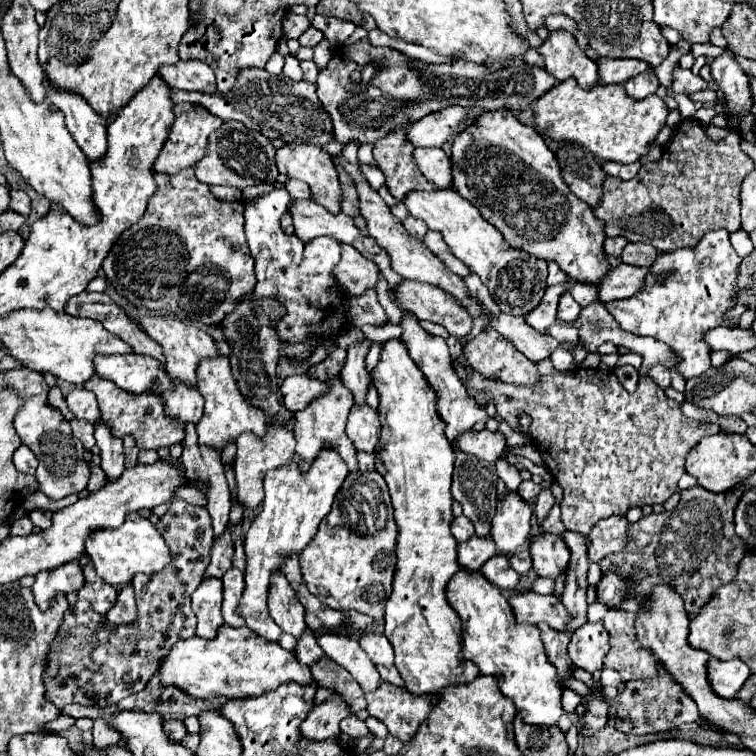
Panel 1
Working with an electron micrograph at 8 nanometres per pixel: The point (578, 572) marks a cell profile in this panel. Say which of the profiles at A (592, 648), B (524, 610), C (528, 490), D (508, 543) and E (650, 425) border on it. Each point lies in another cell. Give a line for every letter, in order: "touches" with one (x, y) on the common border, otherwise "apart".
A: touches (579, 627)
B: touches (567, 611)
C: apart
D: apart
E: touches (576, 533)

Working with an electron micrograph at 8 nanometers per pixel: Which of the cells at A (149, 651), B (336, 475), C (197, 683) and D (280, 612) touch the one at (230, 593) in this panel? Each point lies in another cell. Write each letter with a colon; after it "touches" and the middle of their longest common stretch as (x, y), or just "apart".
A: apart
B: touches (239, 601)
C: touches (233, 625)
D: apart

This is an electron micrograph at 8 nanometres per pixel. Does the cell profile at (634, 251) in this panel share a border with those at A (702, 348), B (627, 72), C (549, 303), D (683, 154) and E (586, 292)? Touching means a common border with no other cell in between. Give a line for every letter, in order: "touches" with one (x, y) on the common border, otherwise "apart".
A: touches (653, 260)
B: apart
C: apart
D: touches (646, 243)
E: apart

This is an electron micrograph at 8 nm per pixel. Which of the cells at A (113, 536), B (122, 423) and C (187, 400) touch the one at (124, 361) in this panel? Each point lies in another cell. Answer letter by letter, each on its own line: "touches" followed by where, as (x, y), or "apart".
A: apart
B: touches (125, 389)
C: touches (168, 389)

